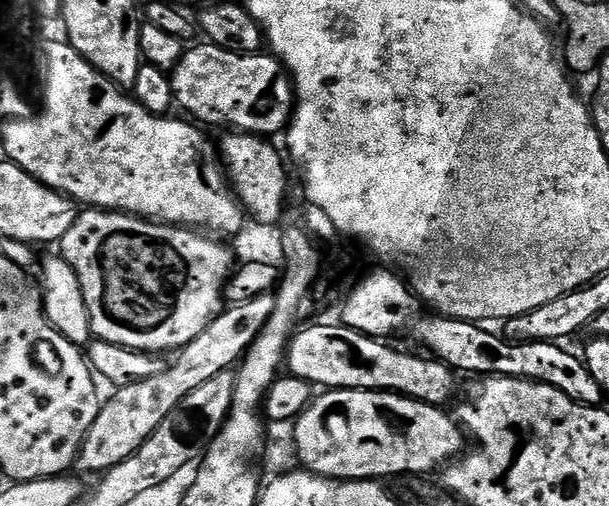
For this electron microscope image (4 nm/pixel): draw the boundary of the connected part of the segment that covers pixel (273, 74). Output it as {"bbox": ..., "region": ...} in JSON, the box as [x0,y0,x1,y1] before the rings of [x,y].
{"bbox":[170,43,296,134],"region":[[[201,43],[187,47],[170,76],[175,105],[203,125],[227,124],[227,129],[255,134],[281,133],[289,125],[296,103],[291,77],[281,60],[273,54],[233,52]]]}

